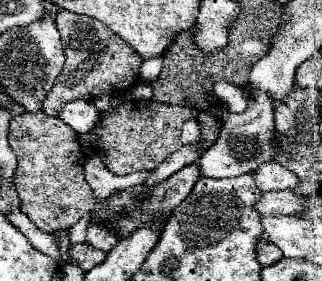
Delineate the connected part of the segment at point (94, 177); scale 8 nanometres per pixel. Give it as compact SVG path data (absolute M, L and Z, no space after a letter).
M97 154L89 156L83 170L85 170L85 180L89 182L97 202L113 198L113 196L117 196L119 192L123 192L123 190L127 190L131 186L139 186L139 182L145 182L143 178L149 176L149 172L125 174L125 176L109 174L109 170L103 166L103 162L97 158Z

